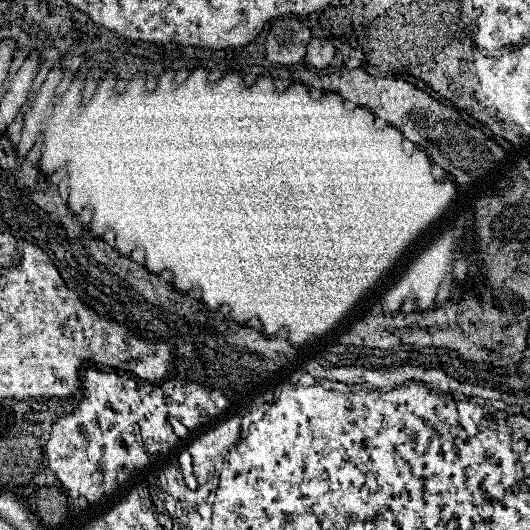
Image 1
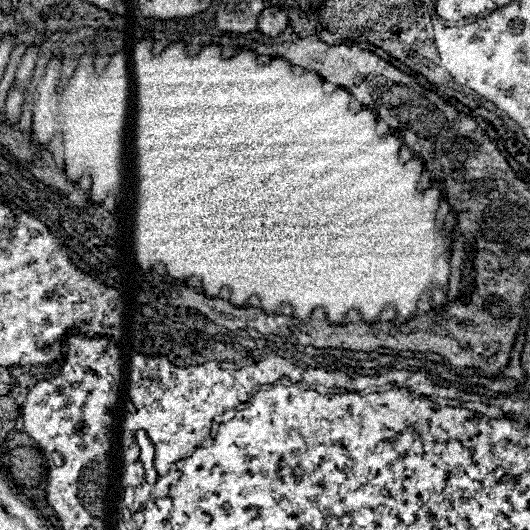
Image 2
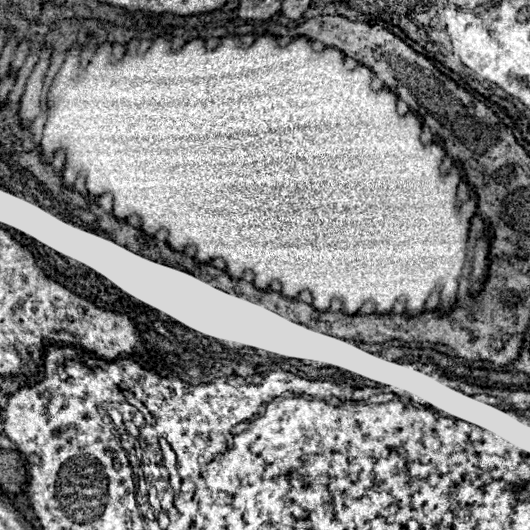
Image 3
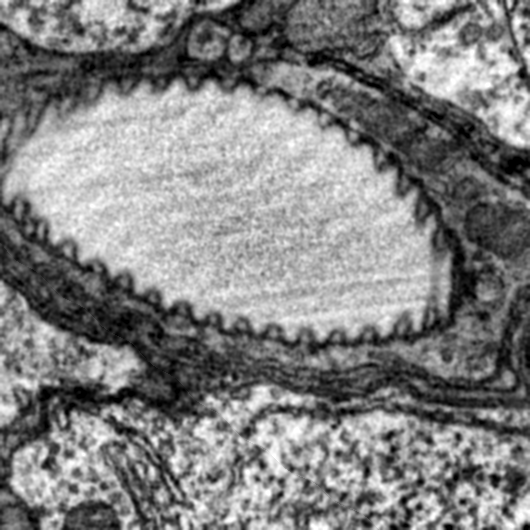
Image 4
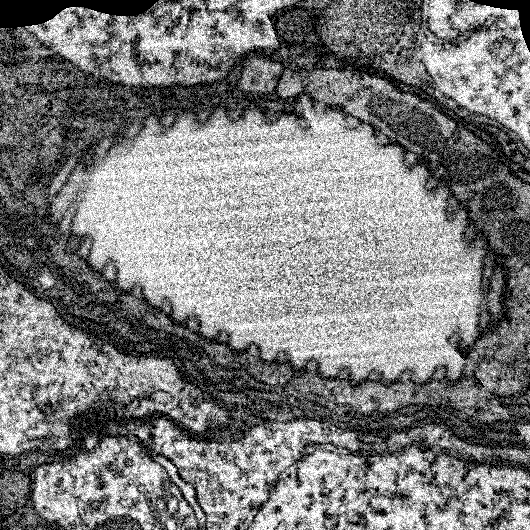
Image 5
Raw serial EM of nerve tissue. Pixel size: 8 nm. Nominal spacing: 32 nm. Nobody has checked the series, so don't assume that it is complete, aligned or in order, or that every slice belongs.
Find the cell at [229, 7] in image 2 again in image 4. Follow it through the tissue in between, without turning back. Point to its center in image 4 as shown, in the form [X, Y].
[208, 39]

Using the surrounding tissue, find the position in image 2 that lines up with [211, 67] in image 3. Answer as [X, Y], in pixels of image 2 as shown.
[188, 74]

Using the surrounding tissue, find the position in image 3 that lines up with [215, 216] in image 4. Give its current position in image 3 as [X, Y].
[255, 177]

